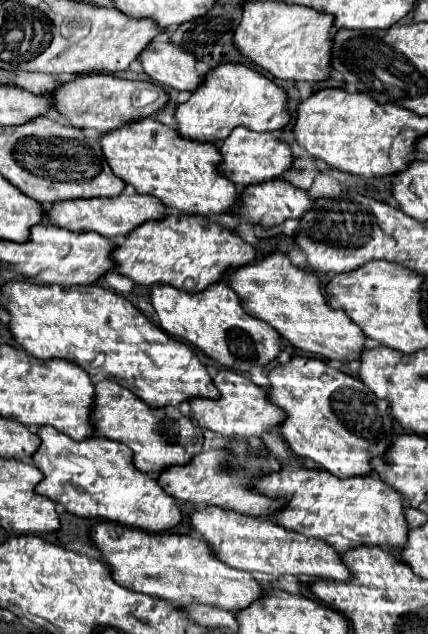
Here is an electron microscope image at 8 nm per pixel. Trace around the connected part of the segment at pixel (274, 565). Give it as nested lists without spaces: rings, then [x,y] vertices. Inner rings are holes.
[[[213,506],[213,508],[195,510],[191,516],[191,526],[211,544],[217,558],[231,568],[271,574],[275,578],[291,574],[297,578],[309,576],[309,578],[337,580],[337,582],[351,580],[349,568],[343,564],[341,554],[335,552],[333,546],[329,546],[325,540],[319,538],[299,536],[297,532],[291,532],[271,520],[245,516],[233,510],[223,510]]]

